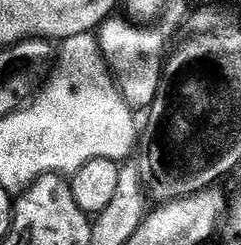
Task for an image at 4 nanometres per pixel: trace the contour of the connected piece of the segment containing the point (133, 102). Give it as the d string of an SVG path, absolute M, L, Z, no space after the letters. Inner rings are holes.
M111 17L97 28L96 38L102 58L110 68L111 75L117 86L119 95L134 113L145 112L157 97L157 87L163 72L162 46L166 39L158 25L135 25L127 18ZM162 55L162 56L161 56Z

